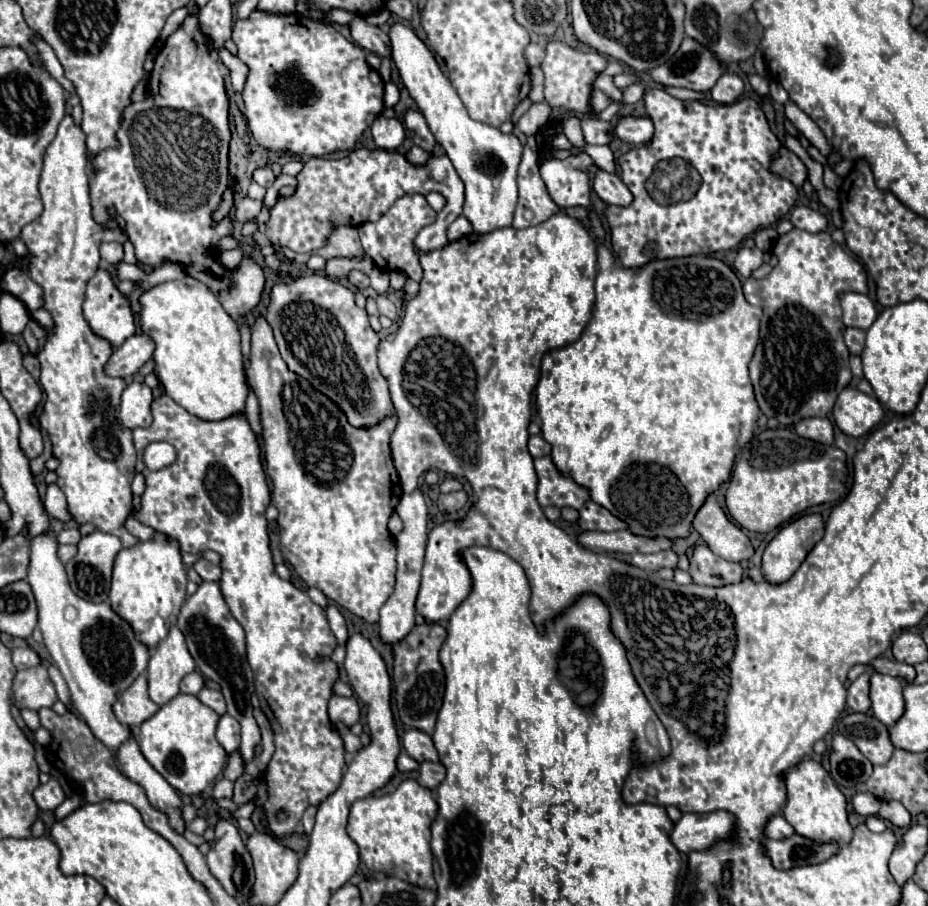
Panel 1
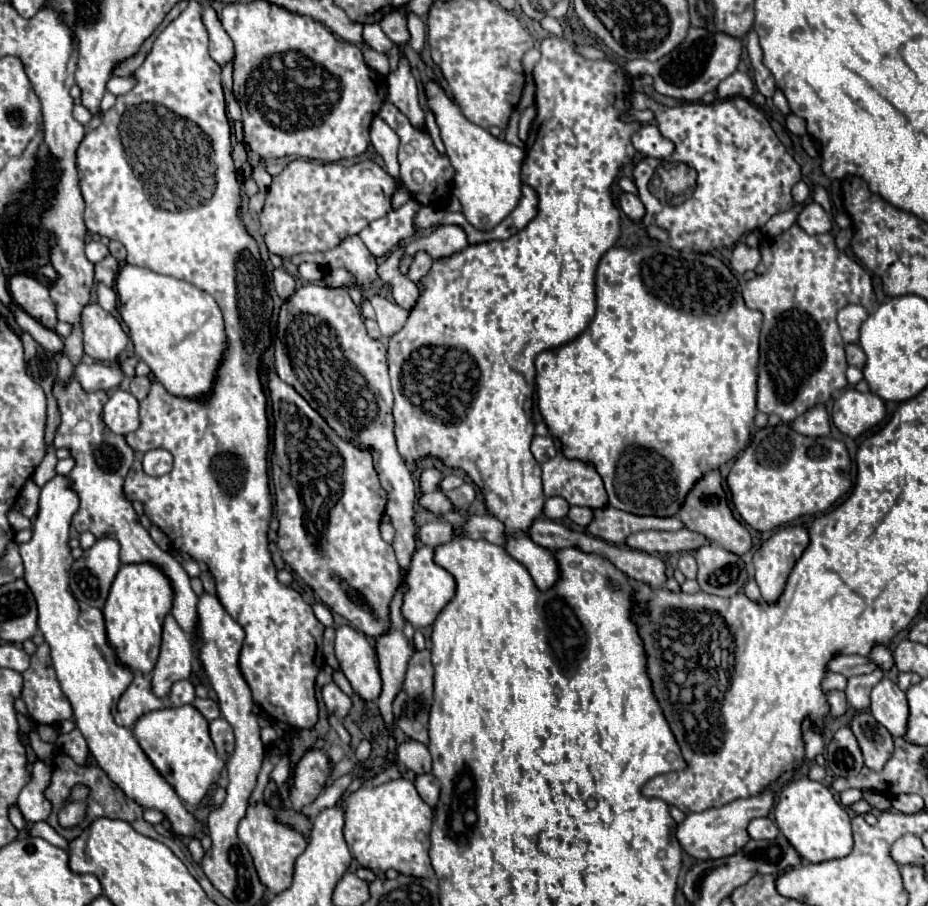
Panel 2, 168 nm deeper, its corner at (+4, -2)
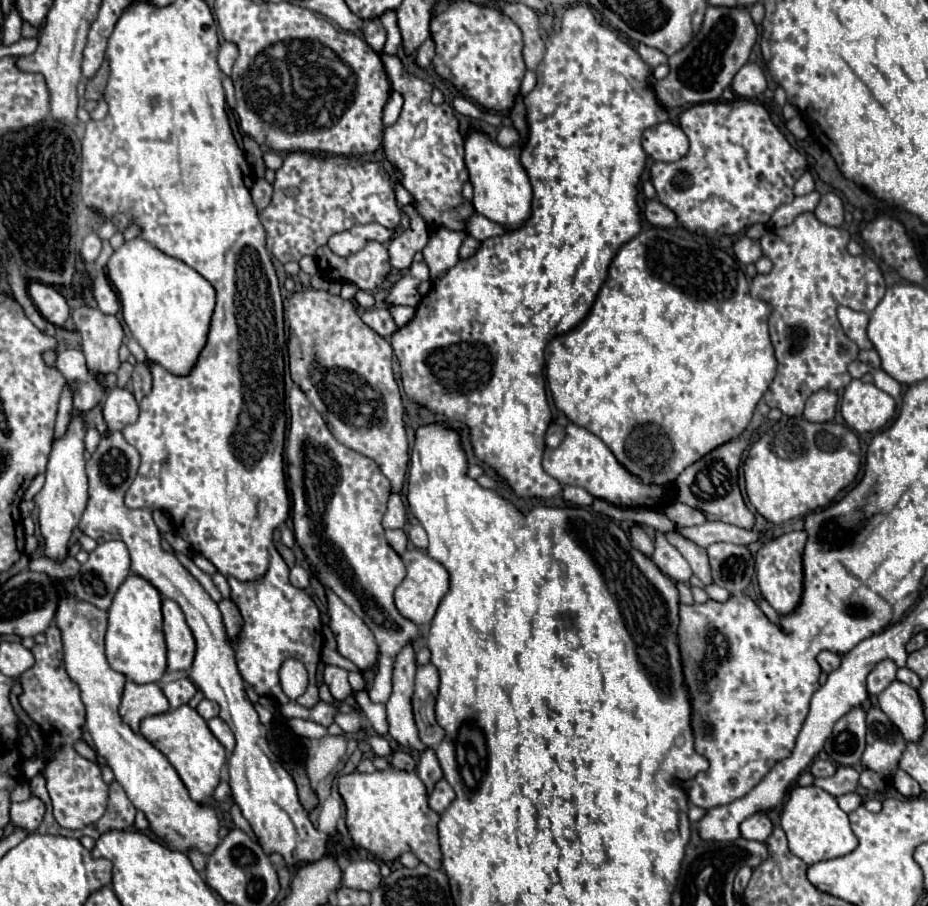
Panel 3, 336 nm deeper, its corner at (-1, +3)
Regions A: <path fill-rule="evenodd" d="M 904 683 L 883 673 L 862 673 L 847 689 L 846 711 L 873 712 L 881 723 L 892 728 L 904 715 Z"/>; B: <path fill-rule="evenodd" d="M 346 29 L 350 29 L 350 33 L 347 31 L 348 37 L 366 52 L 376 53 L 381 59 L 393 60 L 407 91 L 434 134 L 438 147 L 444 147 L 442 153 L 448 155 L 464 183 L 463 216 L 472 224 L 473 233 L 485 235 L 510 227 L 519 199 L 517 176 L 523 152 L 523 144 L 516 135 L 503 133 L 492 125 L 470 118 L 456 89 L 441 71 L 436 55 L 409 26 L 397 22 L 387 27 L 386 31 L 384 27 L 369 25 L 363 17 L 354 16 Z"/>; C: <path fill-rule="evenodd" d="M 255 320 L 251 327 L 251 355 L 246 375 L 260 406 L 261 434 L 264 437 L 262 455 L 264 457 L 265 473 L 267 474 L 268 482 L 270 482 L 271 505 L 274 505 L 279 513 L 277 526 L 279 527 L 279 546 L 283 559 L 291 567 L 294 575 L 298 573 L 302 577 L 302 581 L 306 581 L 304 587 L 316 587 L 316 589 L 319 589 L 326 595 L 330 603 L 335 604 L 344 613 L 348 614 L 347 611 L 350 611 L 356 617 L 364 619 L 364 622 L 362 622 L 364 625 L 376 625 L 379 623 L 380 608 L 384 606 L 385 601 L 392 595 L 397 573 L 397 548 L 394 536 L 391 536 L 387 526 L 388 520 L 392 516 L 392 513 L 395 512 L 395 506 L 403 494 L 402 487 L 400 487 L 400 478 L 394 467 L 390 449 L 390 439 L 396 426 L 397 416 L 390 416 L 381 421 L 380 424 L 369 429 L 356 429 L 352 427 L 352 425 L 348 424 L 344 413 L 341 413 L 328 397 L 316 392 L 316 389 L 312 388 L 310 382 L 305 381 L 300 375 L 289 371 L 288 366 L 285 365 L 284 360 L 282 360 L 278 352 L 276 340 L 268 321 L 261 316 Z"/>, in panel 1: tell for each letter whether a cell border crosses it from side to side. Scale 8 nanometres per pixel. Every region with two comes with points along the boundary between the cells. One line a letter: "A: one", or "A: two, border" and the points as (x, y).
A: two, border (871, 675), (868, 695), (870, 710)
B: two, border (387, 30), (388, 44), (391, 58)
C: one

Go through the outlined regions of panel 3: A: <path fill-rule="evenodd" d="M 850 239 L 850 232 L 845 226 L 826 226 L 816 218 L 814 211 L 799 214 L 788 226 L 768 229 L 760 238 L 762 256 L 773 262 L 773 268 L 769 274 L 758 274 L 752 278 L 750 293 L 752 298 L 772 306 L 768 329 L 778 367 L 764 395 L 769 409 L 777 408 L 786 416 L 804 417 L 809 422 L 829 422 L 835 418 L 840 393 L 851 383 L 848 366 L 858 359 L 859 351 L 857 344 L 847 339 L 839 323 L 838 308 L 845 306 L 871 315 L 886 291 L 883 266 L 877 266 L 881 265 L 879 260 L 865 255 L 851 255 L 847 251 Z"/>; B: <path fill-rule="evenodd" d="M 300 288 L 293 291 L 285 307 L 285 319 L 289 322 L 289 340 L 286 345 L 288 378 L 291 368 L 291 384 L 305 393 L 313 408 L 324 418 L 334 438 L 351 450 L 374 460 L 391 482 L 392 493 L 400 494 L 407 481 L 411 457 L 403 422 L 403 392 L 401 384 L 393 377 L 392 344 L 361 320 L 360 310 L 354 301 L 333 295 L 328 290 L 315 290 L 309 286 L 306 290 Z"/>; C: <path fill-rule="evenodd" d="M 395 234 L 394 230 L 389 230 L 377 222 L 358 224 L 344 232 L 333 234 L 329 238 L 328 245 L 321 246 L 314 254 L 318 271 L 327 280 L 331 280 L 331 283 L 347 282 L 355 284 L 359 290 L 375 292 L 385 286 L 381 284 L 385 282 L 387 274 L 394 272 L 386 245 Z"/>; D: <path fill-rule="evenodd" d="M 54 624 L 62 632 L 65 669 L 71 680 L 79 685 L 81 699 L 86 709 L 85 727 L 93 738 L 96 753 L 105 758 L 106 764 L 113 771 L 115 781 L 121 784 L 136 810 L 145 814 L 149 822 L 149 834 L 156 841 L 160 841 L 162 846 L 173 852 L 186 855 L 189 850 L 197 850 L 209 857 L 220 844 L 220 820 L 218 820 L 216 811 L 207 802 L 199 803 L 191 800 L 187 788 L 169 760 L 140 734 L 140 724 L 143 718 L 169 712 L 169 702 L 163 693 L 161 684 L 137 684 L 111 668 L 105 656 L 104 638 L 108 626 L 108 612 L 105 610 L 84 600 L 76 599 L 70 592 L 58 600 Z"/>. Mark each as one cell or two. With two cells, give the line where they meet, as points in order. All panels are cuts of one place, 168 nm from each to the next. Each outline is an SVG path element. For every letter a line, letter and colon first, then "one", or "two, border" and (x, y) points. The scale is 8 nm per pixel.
A: two, border (840, 392), (833, 389), (818, 389), (804, 402), (802, 416)
B: one
C: two, border (328, 245), (335, 253), (342, 256), (359, 251), (371, 239), (385, 245)
D: two, border (126, 679), (121, 690), (117, 710), (118, 715), (134, 731), (139, 733)

